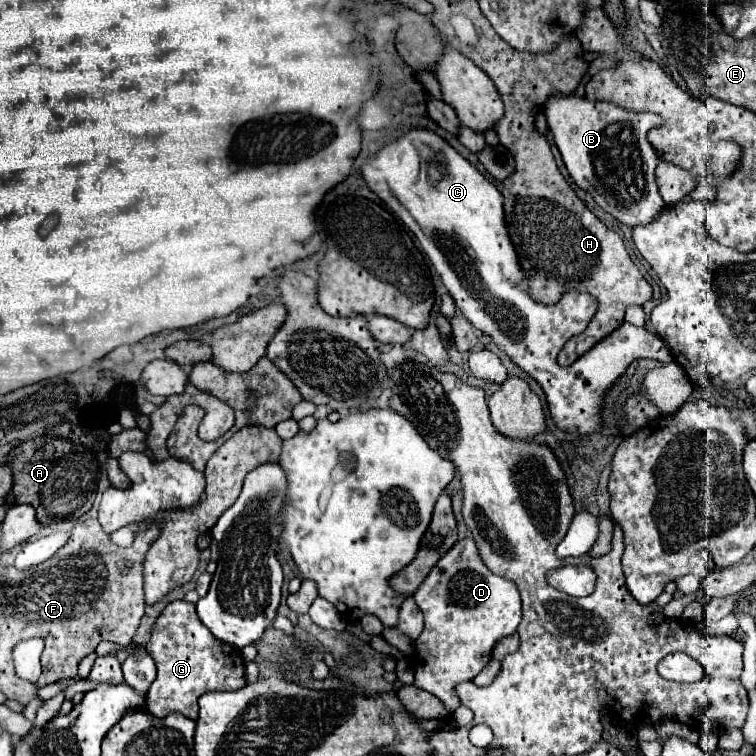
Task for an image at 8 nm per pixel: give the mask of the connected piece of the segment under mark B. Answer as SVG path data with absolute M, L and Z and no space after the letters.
M550 95L544 109L548 127L554 135L554 143L562 153L562 159L566 163L566 169L574 183L582 187L584 191L594 195L594 201L608 213L612 213L618 221L624 225L636 227L636 225L648 225L664 207L664 201L660 199L660 193L656 191L654 181L654 169L658 165L658 155L654 147L648 143L646 133L660 125L660 117L652 115L648 111L628 111L616 103L608 101L588 101L584 97L574 95Z

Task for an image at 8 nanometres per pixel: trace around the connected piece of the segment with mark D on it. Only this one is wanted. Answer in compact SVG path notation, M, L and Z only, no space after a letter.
M462 539L436 563L436 567L428 573L428 577L412 597L420 607L420 611L424 613L424 631L414 641L416 655L418 655L414 685L438 697L448 707L448 711L454 711L456 707L460 707L456 685L464 681L472 681L490 661L494 643L516 631L522 617L520 593L516 593L516 587L508 579L496 577L484 565L474 539Z

